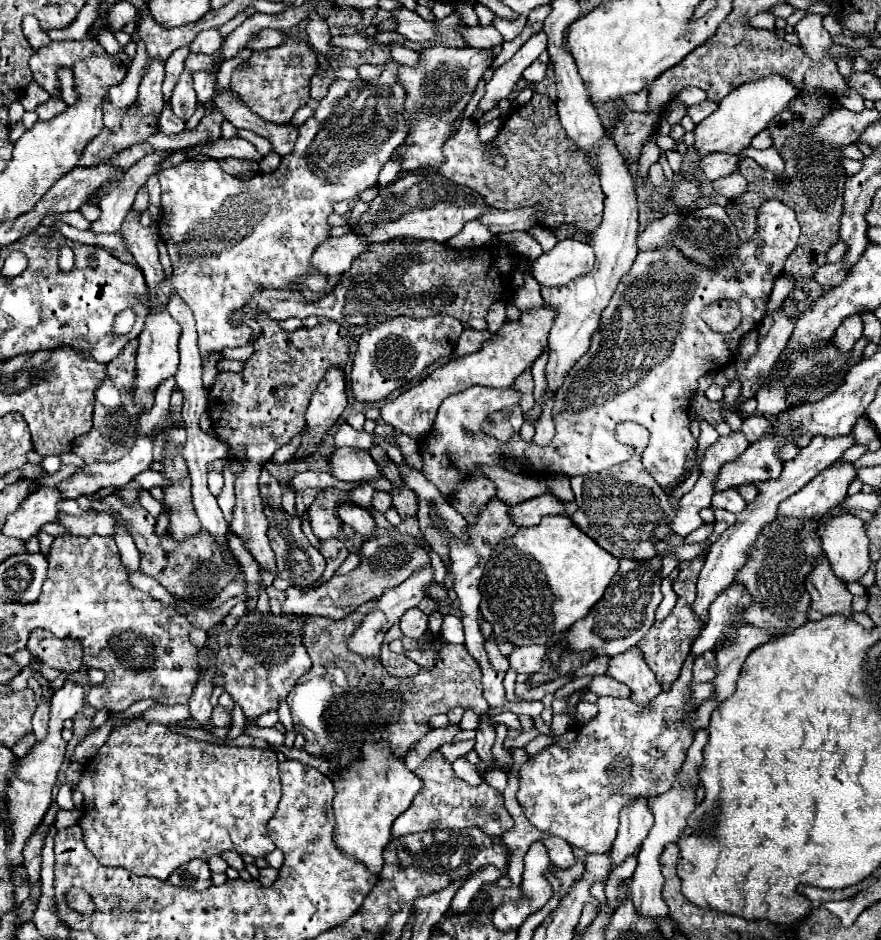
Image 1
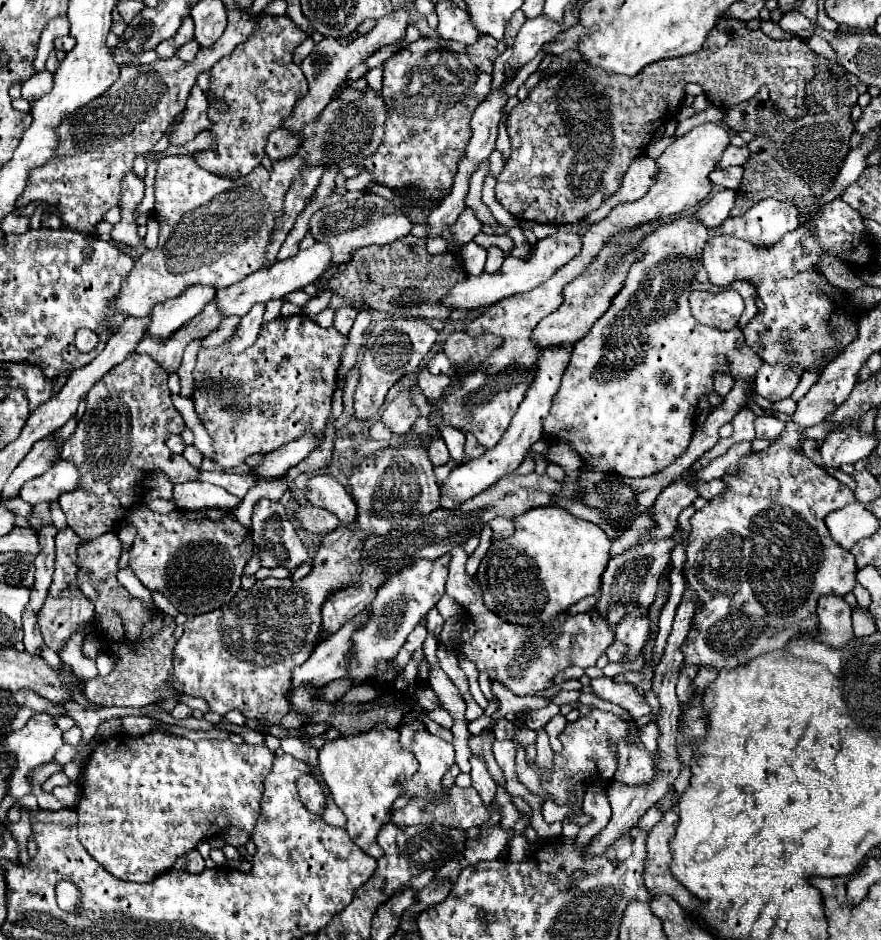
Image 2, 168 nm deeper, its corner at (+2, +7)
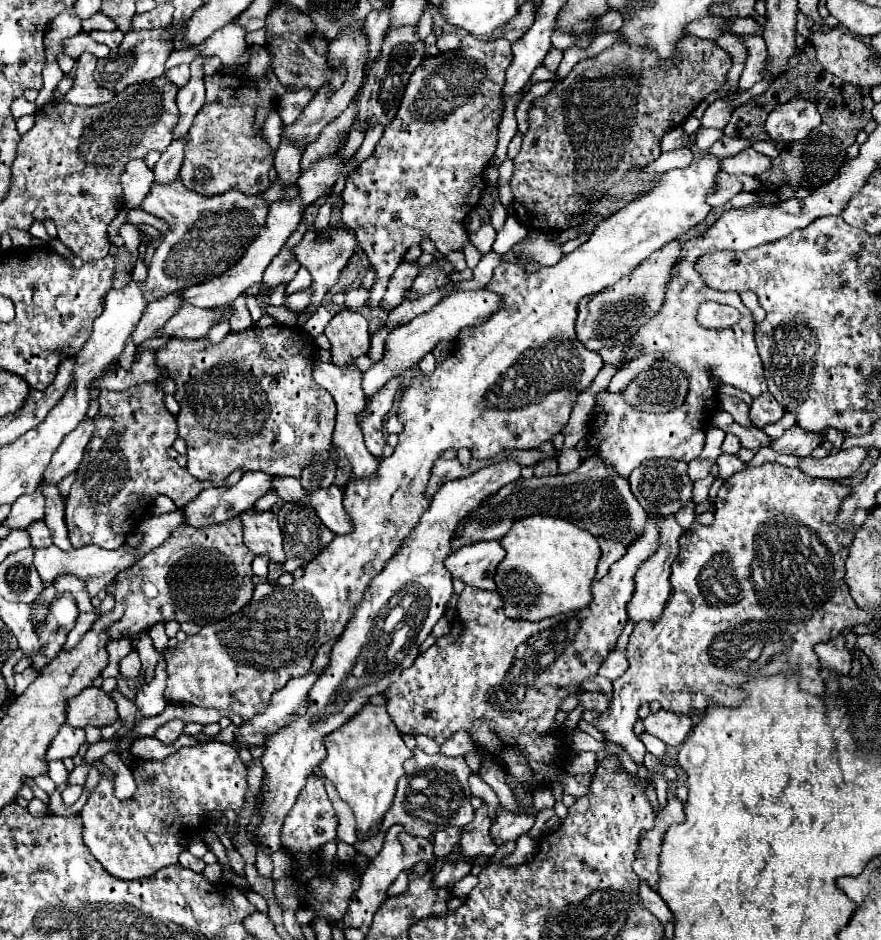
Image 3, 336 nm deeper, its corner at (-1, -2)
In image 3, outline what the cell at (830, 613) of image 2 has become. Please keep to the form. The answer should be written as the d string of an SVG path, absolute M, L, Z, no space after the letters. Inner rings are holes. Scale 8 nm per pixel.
M837 634L837 638L831 638L829 642L815 646L815 654L819 656L821 668L835 670L837 674L851 672L851 654L847 650L843 634Z

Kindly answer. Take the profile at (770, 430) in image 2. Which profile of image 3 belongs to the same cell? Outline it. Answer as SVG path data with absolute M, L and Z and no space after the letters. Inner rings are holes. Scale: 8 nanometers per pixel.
M797 424L783 432L783 436L771 440L771 448L783 454L797 454L797 456L809 456L815 446L819 446L823 438L819 434L805 434Z

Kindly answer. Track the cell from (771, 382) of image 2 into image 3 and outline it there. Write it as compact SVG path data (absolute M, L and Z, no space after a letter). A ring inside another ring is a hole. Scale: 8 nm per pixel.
M763 392L761 396L753 398L753 404L751 404L751 420L753 420L753 426L763 428L765 424L777 422L783 414L785 414L785 410L781 410L781 404L773 398L773 394Z

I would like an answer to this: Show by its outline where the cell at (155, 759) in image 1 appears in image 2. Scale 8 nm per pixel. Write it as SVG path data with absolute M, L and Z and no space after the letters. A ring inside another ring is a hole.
M146 733L140 737L120 735L96 745L90 761L82 769L82 793L76 805L78 835L86 851L114 877L146 883L168 871L176 857L188 853L202 839L234 825L252 833L264 777L270 773L274 753L266 745L234 745L226 741L188 741L166 733Z

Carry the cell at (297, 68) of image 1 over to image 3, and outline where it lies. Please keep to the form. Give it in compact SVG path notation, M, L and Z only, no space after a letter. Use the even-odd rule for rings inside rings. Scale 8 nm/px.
M271 66L267 74L261 78L225 72L205 76L205 88L207 88L205 104L199 110L187 134L185 160L179 172L183 184L205 196L221 194L227 190L261 194L265 188L271 186L267 174L273 168L275 158L275 152L263 138L261 128L267 116L277 108L275 104L279 102L281 94L295 92L297 88L281 84L279 78L273 74ZM227 80L231 82L227 84ZM195 140L201 142L195 146Z

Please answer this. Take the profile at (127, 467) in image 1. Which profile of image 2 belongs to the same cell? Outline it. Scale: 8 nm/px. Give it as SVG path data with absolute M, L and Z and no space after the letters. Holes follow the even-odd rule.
M58 461L44 475L30 479L22 487L20 497L30 505L56 501L62 493L76 489L78 481L80 481L80 473L74 469L74 465L70 465L66 461Z

